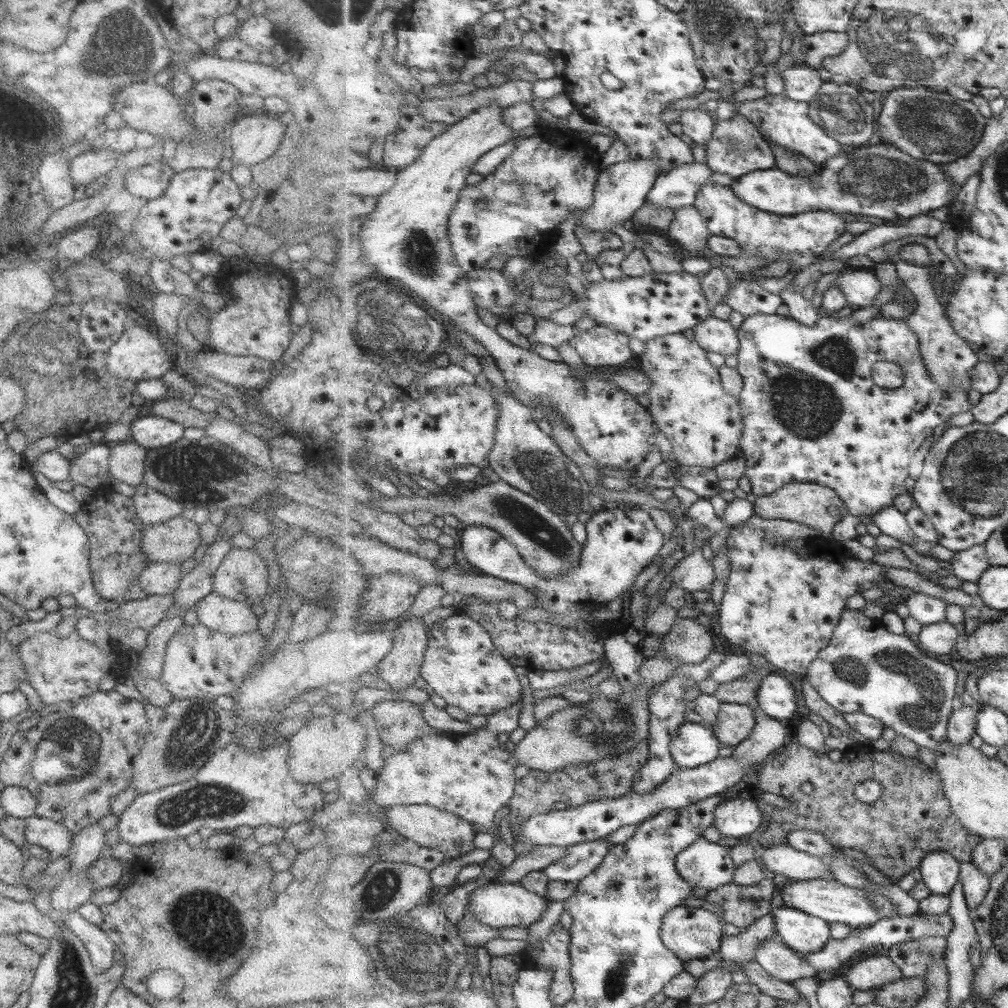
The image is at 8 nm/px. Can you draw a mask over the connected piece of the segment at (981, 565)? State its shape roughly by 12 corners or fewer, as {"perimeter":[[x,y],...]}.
{"perimeter":[[987,545],[957,552],[950,564],[959,579],[979,583],[993,567]]}

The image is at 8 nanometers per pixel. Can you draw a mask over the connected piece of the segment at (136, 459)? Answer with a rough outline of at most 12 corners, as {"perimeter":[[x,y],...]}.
{"perimeter":[[128,440],[113,444],[109,474],[143,484],[147,448]]}

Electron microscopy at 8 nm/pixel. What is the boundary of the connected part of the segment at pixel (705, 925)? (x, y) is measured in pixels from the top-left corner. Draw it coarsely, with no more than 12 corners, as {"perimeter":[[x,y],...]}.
{"perimeter":[[684,905],[666,916],[662,938],[684,962],[722,951],[718,913]]}

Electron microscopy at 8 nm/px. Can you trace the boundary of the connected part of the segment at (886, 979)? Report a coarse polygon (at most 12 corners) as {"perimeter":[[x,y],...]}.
{"perimeter":[[890,955],[870,956],[844,976],[859,990],[905,977]]}

